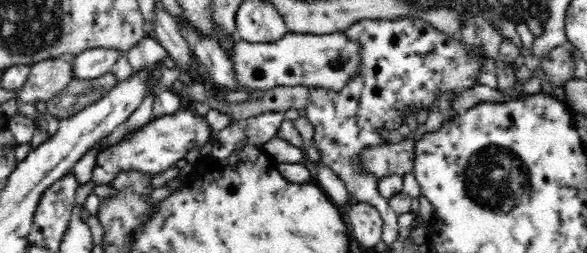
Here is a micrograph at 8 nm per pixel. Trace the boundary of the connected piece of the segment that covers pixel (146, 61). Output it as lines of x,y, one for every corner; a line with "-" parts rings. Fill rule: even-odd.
145,36
137,46
133,46
131,50
128,50
125,55
134,72
141,69
150,69
160,60
163,60
165,68
168,69
172,69
176,65
165,48
156,39
148,36

